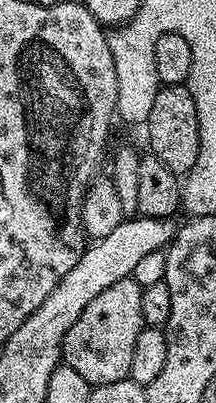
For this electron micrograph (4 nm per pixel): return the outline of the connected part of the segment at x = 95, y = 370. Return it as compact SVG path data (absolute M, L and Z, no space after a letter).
M128 279L105 287L95 299L90 300L65 335L62 364L73 367L73 371L77 371L93 387L128 380L133 347L137 343L137 335L141 335L145 327L141 315L142 294L143 286Z

